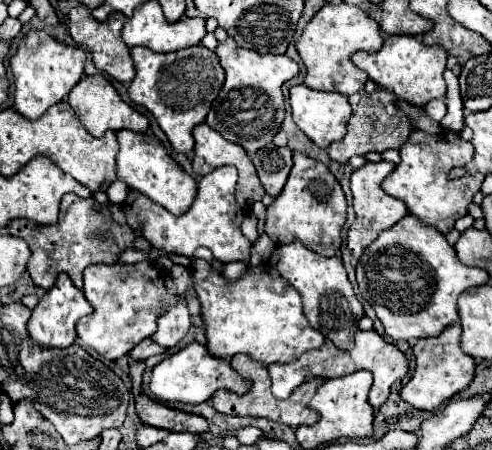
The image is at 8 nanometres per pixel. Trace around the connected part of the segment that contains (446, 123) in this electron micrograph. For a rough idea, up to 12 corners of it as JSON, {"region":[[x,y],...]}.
{"region":[[443,73],[447,83],[447,115],[441,127],[459,133],[465,125],[459,75]]}

